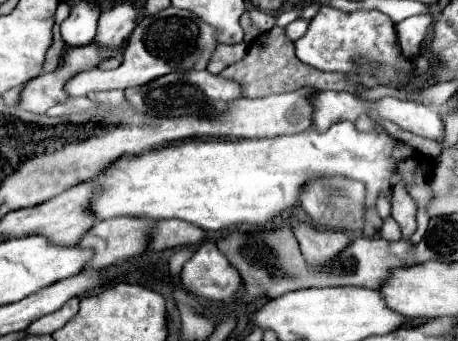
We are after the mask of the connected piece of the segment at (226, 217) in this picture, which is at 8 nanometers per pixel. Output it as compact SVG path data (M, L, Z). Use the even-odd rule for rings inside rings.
M337 122L333 124L325 134L319 134L317 130L305 130L291 136L275 136L275 138L259 138L259 140L235 140L235 142L223 142L223 140L183 140L181 144L169 144L161 148L153 148L147 152L141 152L139 156L123 156L123 160L115 160L111 168L103 168L99 176L91 176L87 182L95 186L95 192L89 200L89 212L95 214L97 220L109 220L109 218L141 218L141 220L185 220L191 222L207 232L231 228L237 224L257 224L265 226L269 224L277 214L283 210L295 206L299 202L301 186L315 178L315 176L327 176L327 174L343 174L353 180L361 180L367 186L367 206L375 206L375 200L379 194L393 196L393 186L403 178L405 188L411 194L411 198L419 206L417 214L417 232L409 242L419 242L427 230L429 216L425 212L427 202L431 200L433 192L429 188L429 178L419 176L413 178L413 172L417 168L417 158L411 158L415 152L407 148L403 142L393 140L387 134L375 134L375 132L357 132L353 122Z

